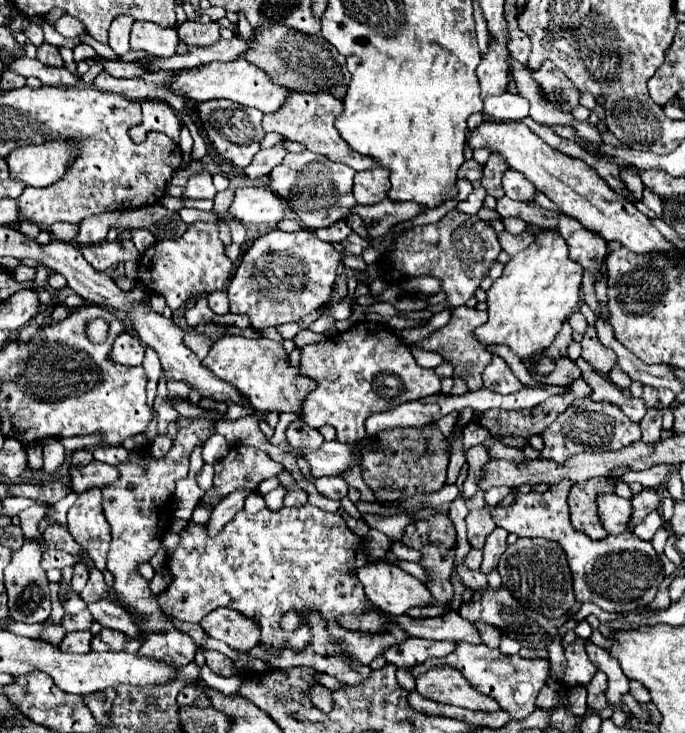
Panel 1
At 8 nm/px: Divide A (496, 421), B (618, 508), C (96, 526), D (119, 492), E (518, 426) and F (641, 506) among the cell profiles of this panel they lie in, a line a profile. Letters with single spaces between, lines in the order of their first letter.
A E
B
C
D
F

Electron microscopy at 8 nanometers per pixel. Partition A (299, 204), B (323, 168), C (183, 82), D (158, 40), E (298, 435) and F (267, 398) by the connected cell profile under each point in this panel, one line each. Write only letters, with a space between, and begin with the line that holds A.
A B
C
D
E
F

